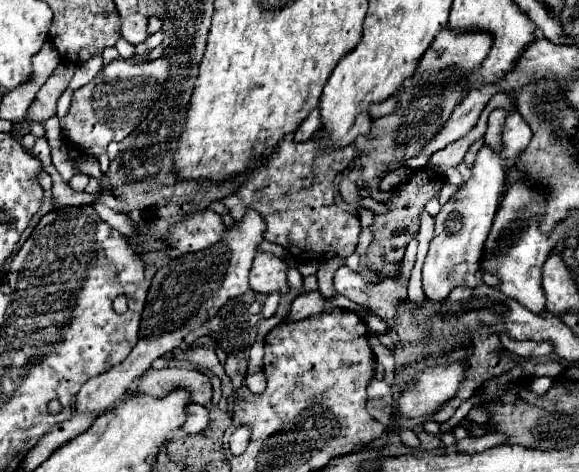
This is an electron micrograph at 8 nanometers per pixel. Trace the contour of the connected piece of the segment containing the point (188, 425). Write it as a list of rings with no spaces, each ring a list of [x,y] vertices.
[[[190,403],[188,407],[188,419],[184,421],[184,431],[186,433],[198,433],[208,425],[208,411],[202,405],[194,405]]]

